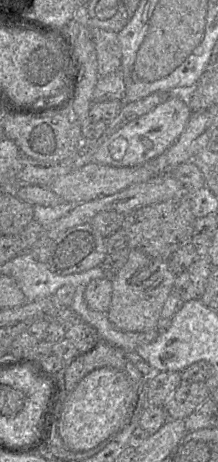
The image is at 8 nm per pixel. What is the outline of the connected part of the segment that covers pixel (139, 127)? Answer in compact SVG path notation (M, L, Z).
M172 94L149 112L130 121L113 134L105 136L93 155L93 161L115 167L148 164L165 152L178 139L191 115L192 110L185 94Z

